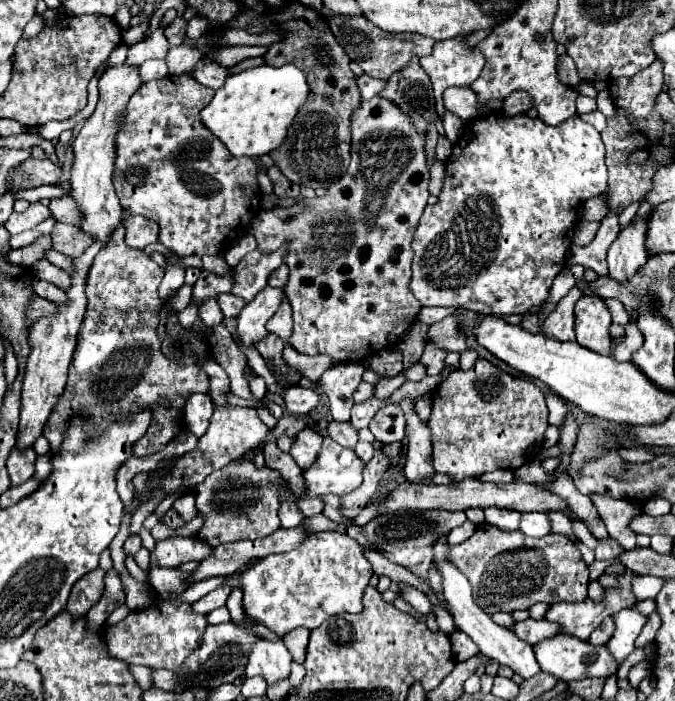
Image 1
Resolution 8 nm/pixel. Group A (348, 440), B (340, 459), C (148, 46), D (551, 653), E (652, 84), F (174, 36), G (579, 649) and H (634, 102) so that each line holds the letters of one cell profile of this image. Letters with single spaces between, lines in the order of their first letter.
A
B
C
D G
E H
F

